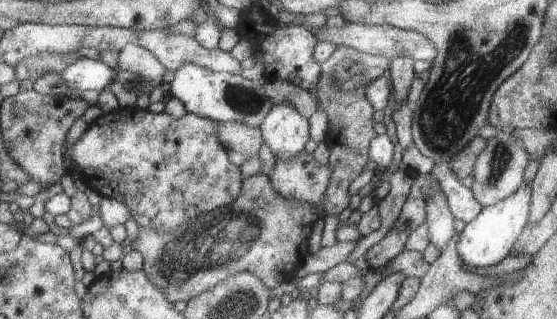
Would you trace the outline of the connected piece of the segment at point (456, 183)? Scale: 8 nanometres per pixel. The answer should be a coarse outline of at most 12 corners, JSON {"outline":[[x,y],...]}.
{"outline":[[434,162],[454,219],[469,224],[483,210],[449,162]]}

